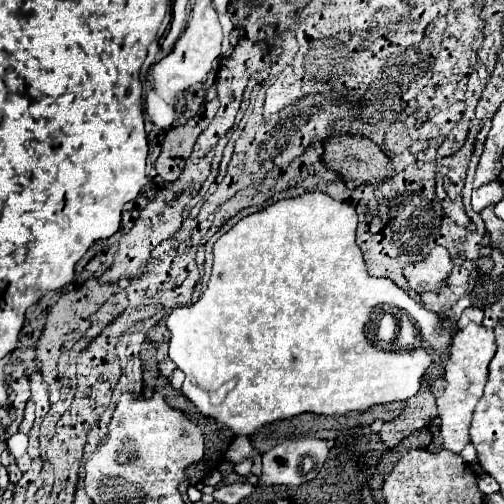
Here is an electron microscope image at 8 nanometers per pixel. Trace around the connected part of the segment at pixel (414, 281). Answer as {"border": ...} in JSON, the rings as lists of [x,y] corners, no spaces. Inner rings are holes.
{"border":[[[436,246],[422,262],[404,266],[404,276],[408,280],[408,286],[422,294],[426,290],[438,290],[440,284],[446,280],[446,276],[452,270],[450,254],[444,246]]]}

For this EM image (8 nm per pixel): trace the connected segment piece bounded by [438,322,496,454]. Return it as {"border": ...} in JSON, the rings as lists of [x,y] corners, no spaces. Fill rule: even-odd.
{"border":[[[470,322],[466,328],[458,330],[452,338],[450,344],[450,356],[444,368],[444,380],[448,382],[442,398],[438,398],[438,416],[440,416],[440,432],[444,438],[444,448],[450,452],[460,452],[468,442],[468,428],[472,422],[472,412],[474,406],[478,404],[482,390],[484,390],[484,380],[488,378],[488,364],[496,352],[494,344],[494,332],[492,328],[486,328],[482,324]]]}

